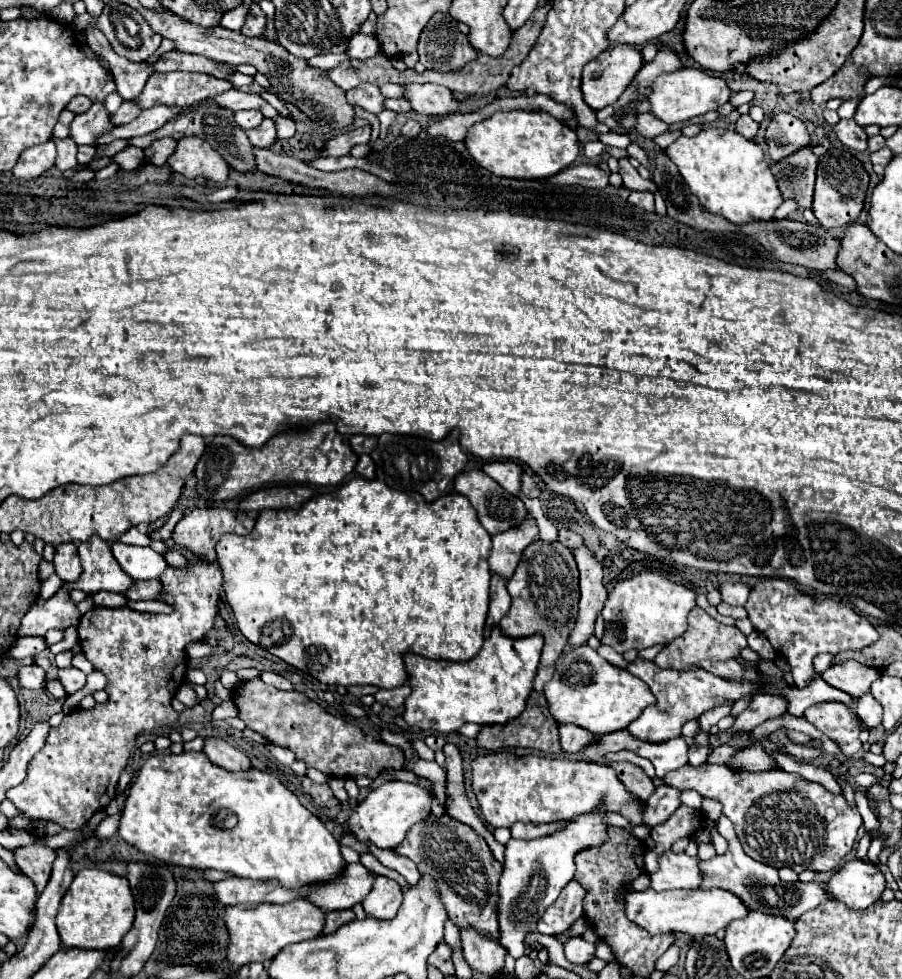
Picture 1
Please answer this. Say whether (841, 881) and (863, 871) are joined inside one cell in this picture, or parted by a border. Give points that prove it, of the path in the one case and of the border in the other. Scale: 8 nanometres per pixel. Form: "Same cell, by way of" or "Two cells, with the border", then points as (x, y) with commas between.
Same cell, by way of (852, 877)

